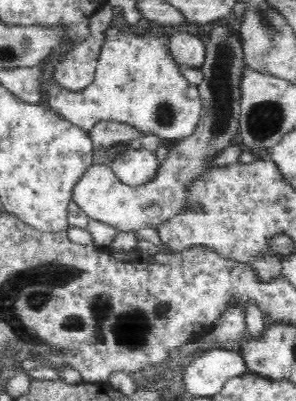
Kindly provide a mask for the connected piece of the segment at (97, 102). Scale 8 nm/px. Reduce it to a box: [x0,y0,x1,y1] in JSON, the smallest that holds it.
[46,24,201,139]

